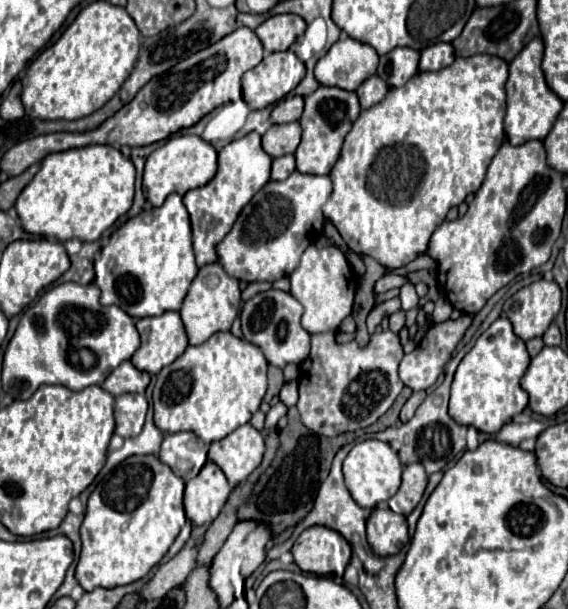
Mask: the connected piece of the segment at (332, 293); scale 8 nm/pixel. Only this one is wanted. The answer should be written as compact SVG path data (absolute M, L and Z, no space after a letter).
M309 245L301 257L299 267L291 275L291 295L305 307L303 329L309 333L337 331L339 323L353 309L353 293L357 287L357 275L351 269L347 257L337 247L319 249Z

